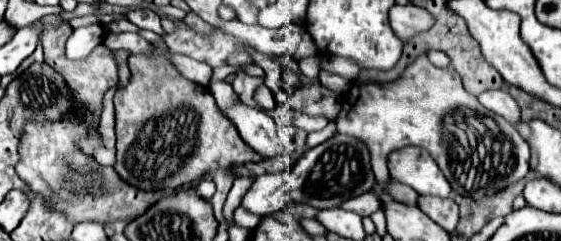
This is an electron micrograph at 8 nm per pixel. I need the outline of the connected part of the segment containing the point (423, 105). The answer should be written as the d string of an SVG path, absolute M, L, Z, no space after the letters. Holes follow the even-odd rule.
M426 56L412 62L404 76L390 86L362 84L344 94L336 126L340 134L352 134L368 144L378 184L388 182L386 162L390 152L406 146L426 148L452 190L472 200L494 196L522 180L530 170L530 148L518 130L502 116L484 110L476 96L464 90L456 70L434 68ZM492 126L498 128L496 134L492 132Z

